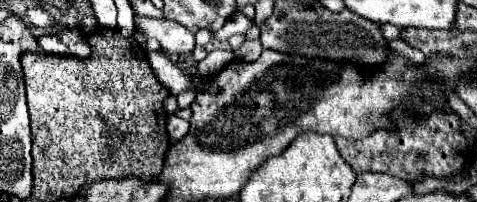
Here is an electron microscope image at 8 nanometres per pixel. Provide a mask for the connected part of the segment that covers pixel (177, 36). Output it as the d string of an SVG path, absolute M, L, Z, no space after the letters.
M136 17L136 25L142 29L144 35L156 37L162 45L164 53L182 53L188 55L194 49L194 35L178 25L176 21L168 19L150 19L150 17Z

